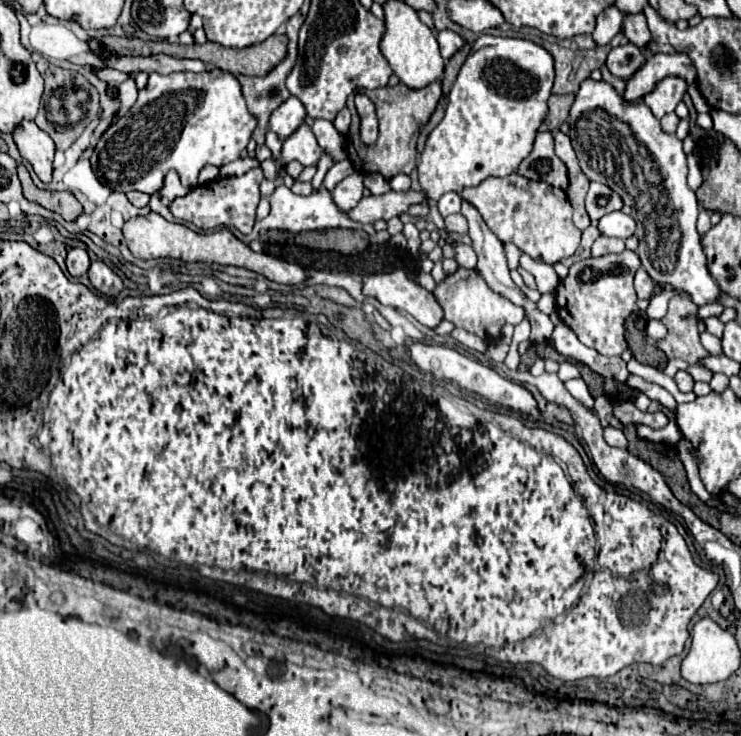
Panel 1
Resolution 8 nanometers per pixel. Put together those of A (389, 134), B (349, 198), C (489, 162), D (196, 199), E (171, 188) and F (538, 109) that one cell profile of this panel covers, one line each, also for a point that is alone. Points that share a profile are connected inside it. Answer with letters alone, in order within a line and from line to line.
A
B
C F
D
E

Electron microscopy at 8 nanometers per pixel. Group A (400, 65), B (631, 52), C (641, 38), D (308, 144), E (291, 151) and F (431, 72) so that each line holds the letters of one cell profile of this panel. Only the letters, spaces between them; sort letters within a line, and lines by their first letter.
A F
B
C
D E

